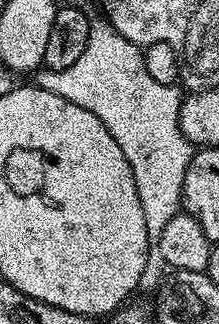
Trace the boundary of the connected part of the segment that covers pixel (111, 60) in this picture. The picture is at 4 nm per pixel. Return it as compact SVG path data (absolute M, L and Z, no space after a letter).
M107 20L99 21L91 23L86 49L75 64L70 64L70 68L65 70L41 69L34 82L40 89L54 92L62 96L62 100L70 100L70 104L86 108L86 112L94 112L94 116L106 124L118 148L122 148L122 156L126 156L130 172L134 172L134 184L138 188L138 200L142 204L148 233L146 268L142 268L139 289L156 292L161 289L160 281L166 273L158 240L166 223L181 213L182 184L186 180L186 168L192 159L194 146L180 127L181 91L176 86L158 84L158 80L146 72L143 49L126 40L126 36L122 36Z

